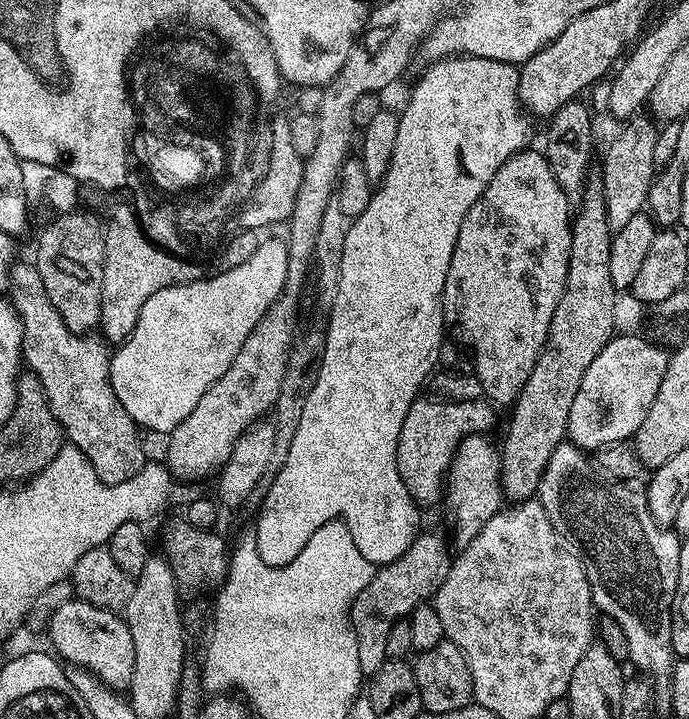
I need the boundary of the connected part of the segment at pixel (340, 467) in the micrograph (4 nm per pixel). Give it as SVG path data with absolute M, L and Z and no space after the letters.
M454 56L429 63L428 69L420 76L420 81L412 88L408 96L408 105L399 109L398 132L394 143L393 157L390 158L389 169L386 170L384 179L378 184L370 198L370 206L362 210L347 225L345 246L342 250L341 281L338 282L338 296L327 317L328 326L325 331L325 350L322 354L321 366L318 370L317 380L310 390L306 406L303 407L302 418L299 419L298 430L294 434L287 451L283 453L284 468L277 470L271 477L264 498L263 507L255 517L256 527L254 533L258 554L268 564L288 564L304 546L308 539L322 525L332 520L343 520L344 525L350 530L350 538L354 538L354 546L373 566L383 566L394 562L402 554L406 554L409 546L416 541L421 531L420 512L416 500L406 490L402 478L398 474L398 462L396 451L398 450L398 438L402 434L402 422L410 410L410 406L421 395L420 387L424 379L433 375L434 369L440 364L440 347L446 342L446 325L444 322L444 307L442 306L442 294L446 286L446 270L450 270L450 258L454 254L454 242L458 242L458 230L474 202L490 186L490 178L498 174L498 166L506 162L516 152L525 151L528 144L528 124L520 117L522 105L520 103L520 74L515 64L487 60L481 56Z

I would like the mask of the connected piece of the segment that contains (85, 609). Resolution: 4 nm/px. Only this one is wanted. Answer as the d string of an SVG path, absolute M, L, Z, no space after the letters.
M73 598L60 606L50 618L46 636L52 639L51 651L61 661L93 672L111 688L124 690L131 685L134 674L134 638L130 638L130 630L123 615Z

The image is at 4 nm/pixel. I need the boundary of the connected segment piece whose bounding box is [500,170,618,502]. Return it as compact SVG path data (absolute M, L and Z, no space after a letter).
M589 171L579 200L580 209L575 209L572 218L566 286L562 298L558 298L558 310L554 310L554 318L550 318L544 349L510 408L512 417L508 420L508 433L500 454L500 486L503 499L508 502L531 500L539 493L540 479L550 454L565 443L570 406L574 406L574 394L578 394L578 386L582 386L582 374L586 374L590 362L598 358L614 335L618 289L610 282L613 231L610 222L606 222L606 198L599 171Z

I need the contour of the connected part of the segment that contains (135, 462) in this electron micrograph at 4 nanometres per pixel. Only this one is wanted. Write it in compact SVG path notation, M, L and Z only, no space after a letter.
M23 262L12 265L6 296L22 322L23 363L42 382L50 410L58 418L67 443L86 454L102 482L117 484L134 478L144 468L146 457L140 449L138 426L122 410L110 382L109 345L99 335L68 329L62 314L54 310L35 266L27 268Z

